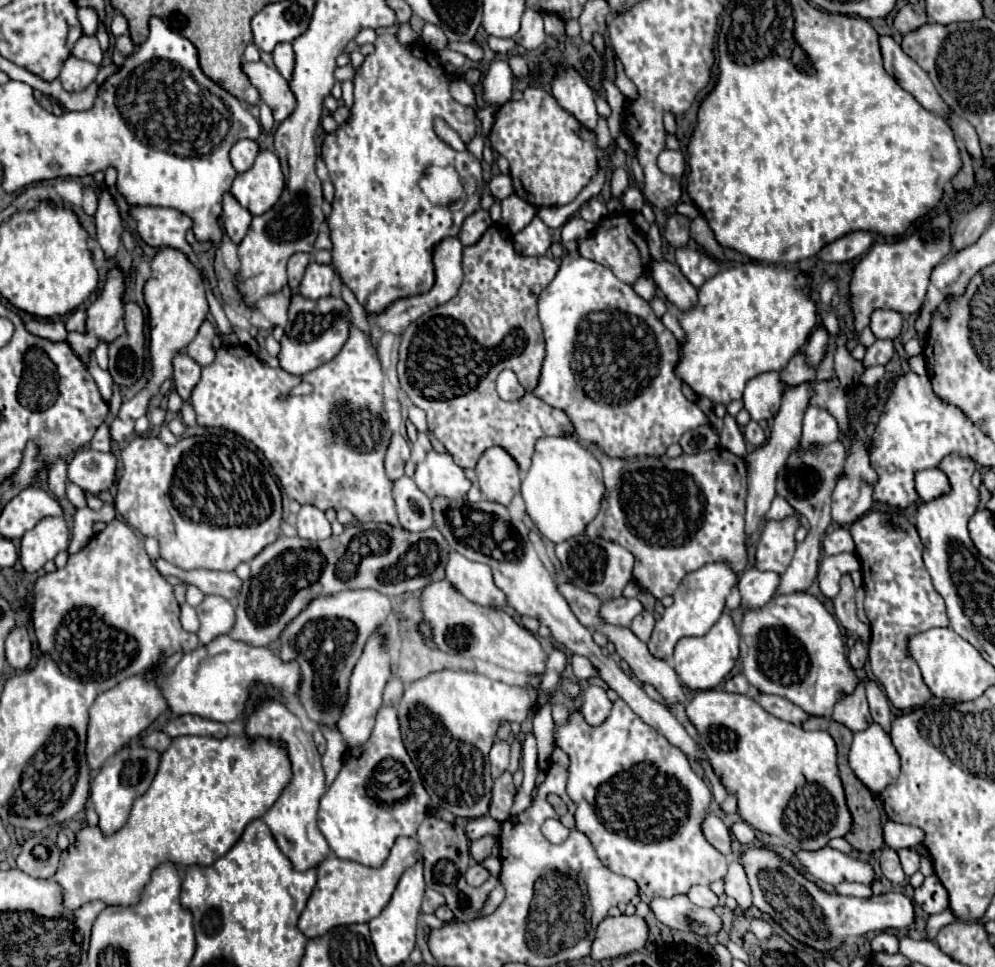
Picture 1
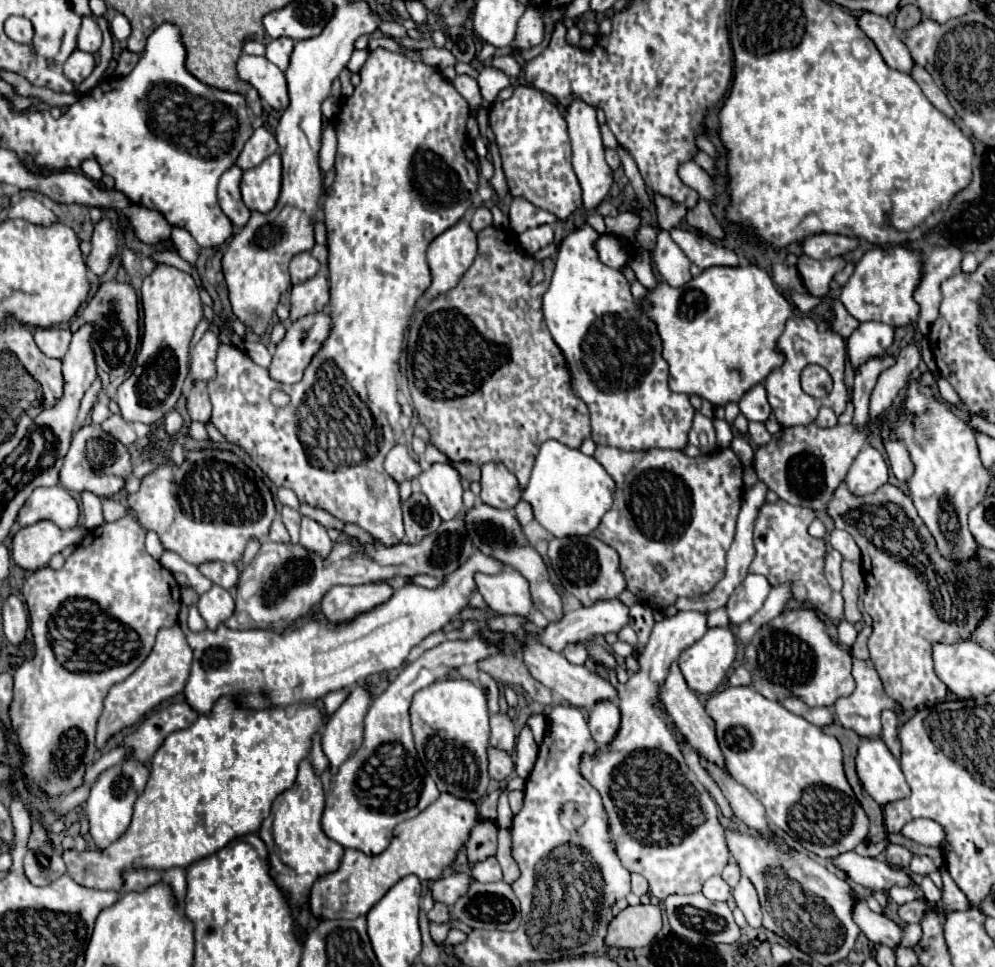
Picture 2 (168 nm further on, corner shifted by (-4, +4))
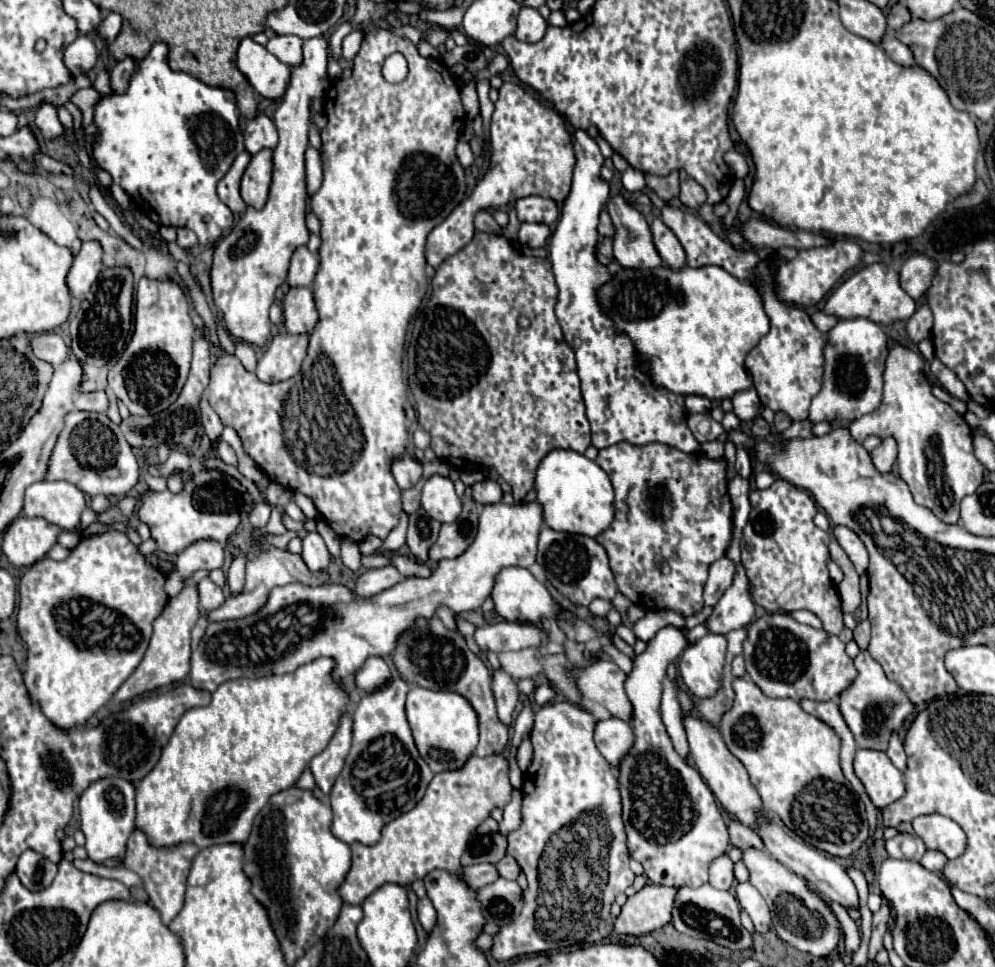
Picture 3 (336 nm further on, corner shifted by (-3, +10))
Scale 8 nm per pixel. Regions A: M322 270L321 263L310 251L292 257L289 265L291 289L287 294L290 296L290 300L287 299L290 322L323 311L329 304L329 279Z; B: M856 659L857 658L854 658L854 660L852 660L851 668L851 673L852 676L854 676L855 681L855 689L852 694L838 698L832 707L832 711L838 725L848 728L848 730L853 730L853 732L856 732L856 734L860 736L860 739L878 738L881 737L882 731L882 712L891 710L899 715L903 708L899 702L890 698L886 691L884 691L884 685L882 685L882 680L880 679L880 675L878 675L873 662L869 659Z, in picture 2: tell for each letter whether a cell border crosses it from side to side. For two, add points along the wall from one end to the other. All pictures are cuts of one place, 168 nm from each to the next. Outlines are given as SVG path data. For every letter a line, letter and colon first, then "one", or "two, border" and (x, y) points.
A: two, border (321, 272), (319, 271), (300, 283), (291, 285)
B: one

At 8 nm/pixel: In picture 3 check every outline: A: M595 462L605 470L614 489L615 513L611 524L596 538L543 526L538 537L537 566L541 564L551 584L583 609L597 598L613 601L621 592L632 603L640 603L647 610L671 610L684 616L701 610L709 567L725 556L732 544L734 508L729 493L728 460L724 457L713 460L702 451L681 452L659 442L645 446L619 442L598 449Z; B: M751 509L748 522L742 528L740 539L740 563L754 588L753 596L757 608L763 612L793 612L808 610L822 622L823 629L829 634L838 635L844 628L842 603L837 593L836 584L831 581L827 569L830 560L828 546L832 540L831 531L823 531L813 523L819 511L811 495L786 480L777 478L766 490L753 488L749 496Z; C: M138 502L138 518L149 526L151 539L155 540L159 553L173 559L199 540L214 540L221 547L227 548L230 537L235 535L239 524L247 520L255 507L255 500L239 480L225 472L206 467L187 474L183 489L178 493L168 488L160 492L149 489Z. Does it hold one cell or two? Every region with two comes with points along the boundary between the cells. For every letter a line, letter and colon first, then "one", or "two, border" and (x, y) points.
A: two, border (596, 538), (606, 550), (608, 564), (616, 581), (618, 591)
B: one
C: one

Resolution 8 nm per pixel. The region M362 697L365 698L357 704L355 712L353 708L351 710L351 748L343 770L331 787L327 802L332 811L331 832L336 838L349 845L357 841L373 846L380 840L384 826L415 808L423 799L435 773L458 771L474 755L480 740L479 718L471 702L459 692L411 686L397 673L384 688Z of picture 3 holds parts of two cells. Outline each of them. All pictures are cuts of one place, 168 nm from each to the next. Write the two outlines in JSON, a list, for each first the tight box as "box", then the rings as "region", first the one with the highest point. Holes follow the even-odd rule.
[{"box":[327,673,435,846],"region":[[[395,673],[384,688],[363,694],[362,697],[365,698],[357,704],[355,712],[353,708],[351,710],[353,719],[351,748],[345,759],[344,768],[327,796],[332,811],[331,832],[336,838],[349,845],[355,841],[366,846],[376,844],[380,840],[384,826],[415,808],[416,804],[423,799],[427,787],[435,776],[427,762],[419,755],[407,720],[405,703],[410,687],[409,682]]]},{"box":[405,685,480,773],"region":[[[412,685],[406,696],[405,712],[419,755],[433,773],[458,771],[474,755],[480,740],[479,718],[466,696]]]}]

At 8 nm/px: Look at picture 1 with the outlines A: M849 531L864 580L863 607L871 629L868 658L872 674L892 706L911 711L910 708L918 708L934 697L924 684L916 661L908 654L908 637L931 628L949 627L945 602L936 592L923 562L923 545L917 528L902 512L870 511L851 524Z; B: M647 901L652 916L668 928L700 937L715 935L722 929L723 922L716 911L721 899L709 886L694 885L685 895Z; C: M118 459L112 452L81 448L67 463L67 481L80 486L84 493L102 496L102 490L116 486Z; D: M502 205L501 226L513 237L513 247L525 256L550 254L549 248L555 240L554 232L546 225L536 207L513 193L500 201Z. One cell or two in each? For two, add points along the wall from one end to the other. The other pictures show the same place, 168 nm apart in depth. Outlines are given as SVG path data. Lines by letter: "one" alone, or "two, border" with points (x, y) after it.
A: one
B: two, border (684, 895), (698, 906), (709, 907), (715, 910)
C: one
D: two, border (537, 211), (531, 220), (512, 236)

